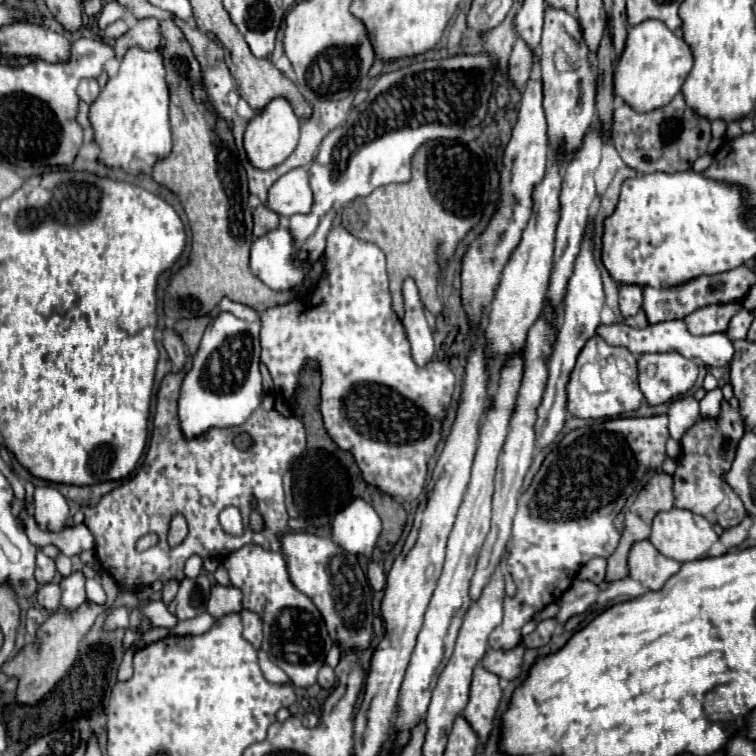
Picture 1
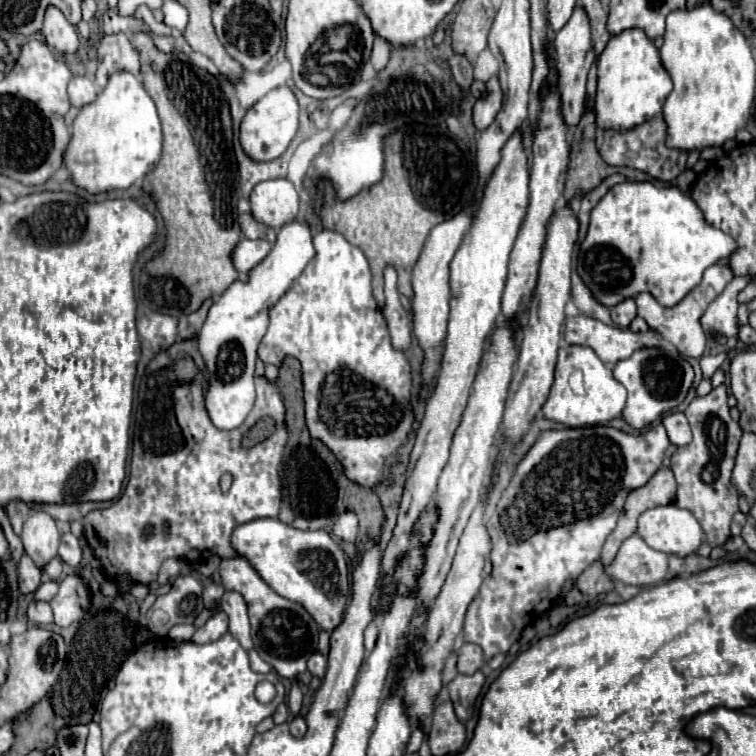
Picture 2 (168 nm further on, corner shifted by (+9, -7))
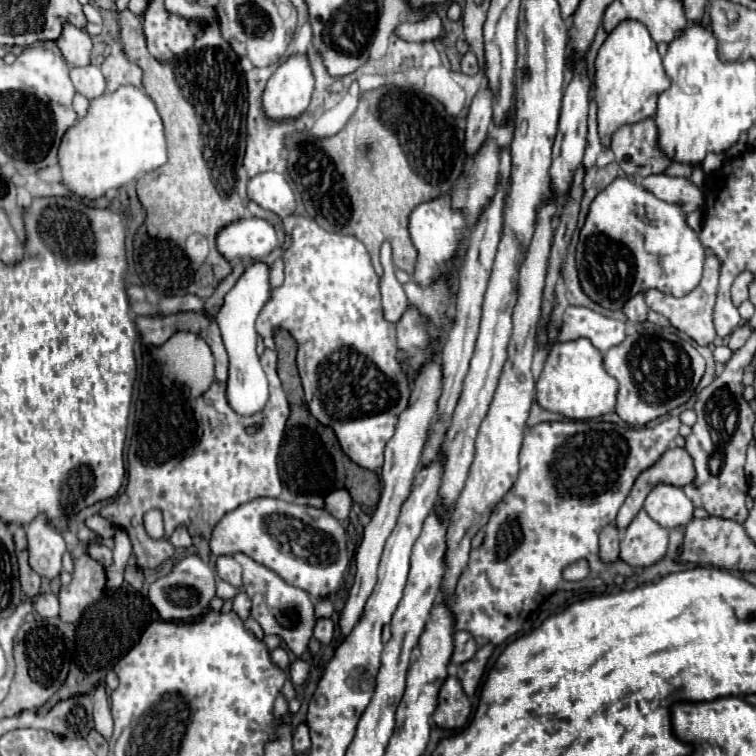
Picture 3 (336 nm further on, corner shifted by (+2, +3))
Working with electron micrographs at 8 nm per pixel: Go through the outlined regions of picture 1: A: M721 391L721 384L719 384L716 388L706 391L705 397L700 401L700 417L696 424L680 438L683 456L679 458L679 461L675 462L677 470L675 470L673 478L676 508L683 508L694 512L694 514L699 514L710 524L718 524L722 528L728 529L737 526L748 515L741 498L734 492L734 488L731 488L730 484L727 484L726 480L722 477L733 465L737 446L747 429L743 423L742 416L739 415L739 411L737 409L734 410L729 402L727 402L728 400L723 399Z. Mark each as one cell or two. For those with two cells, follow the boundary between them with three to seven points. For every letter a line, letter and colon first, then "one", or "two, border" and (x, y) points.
A: two, border (723, 400), (720, 402), (720, 412), (715, 417), (700, 417)

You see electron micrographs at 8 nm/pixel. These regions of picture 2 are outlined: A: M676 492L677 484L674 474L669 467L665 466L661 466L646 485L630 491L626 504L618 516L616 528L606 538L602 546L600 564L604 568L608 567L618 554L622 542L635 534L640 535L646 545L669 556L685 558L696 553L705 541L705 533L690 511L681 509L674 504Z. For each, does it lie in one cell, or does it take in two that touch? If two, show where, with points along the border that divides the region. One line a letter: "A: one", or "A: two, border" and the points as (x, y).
A: two, border (673, 503), (654, 506), (644, 510), (637, 517), (637, 533)

